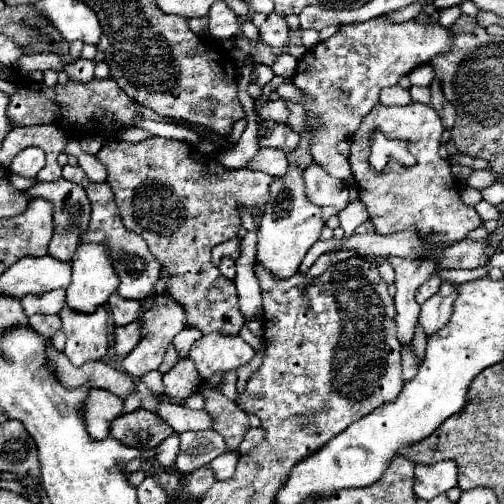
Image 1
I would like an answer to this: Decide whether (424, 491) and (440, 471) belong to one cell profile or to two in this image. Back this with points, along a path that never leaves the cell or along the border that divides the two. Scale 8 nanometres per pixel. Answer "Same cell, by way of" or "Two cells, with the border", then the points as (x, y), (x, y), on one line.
Same cell, by way of (429, 483)

